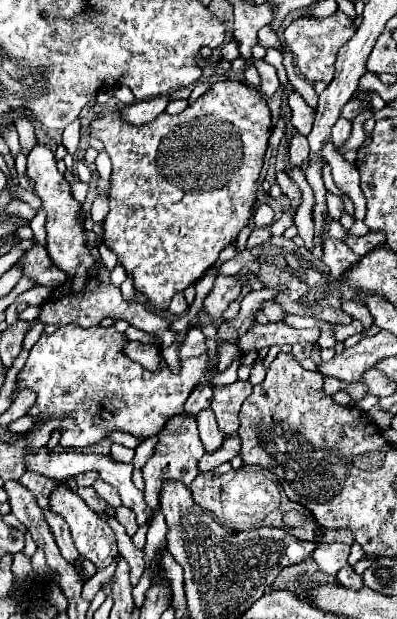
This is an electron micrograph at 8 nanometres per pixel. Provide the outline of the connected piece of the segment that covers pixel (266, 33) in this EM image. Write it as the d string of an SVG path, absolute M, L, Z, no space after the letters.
M263 26L261 30L259 30L259 44L261 46L265 46L265 48L269 48L269 46L273 46L273 48L283 48L281 46L281 40L279 40L279 36L269 28L269 26Z

